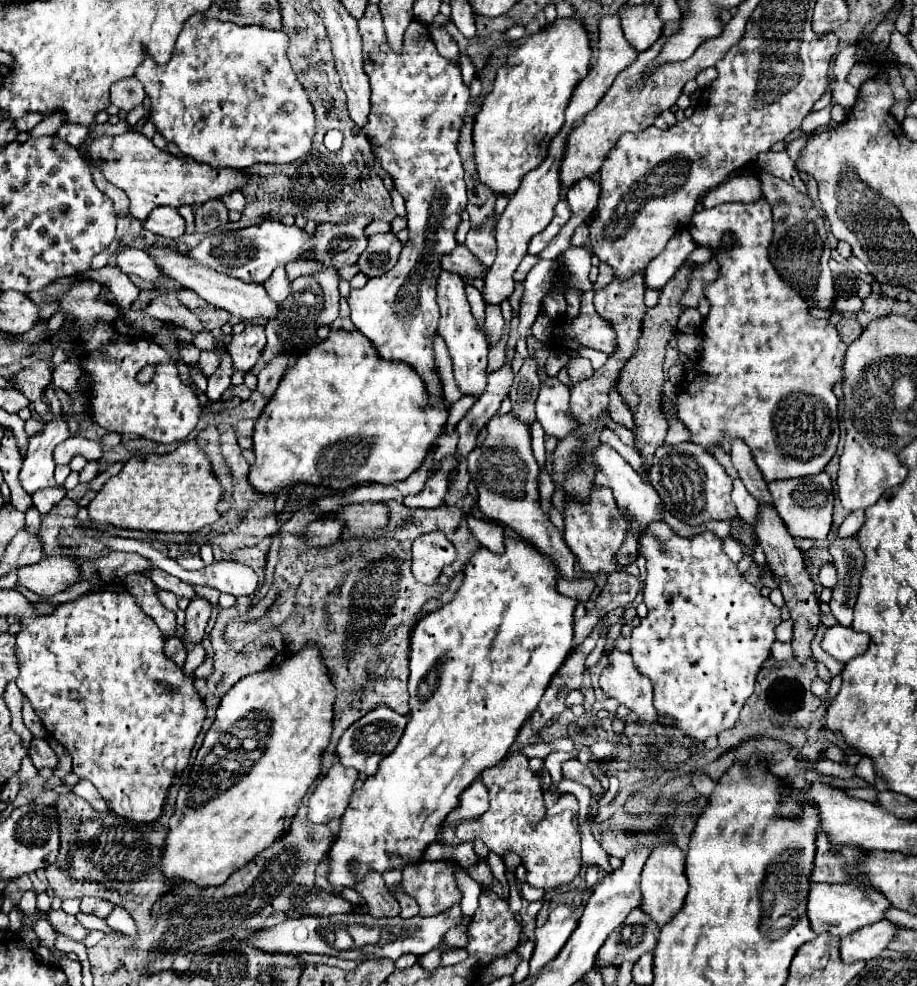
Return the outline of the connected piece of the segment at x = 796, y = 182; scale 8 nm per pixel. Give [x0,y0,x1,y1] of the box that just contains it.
[757,150,807,194]

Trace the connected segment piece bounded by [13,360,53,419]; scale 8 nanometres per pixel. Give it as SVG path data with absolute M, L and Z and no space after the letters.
M35 360L31 366L23 368L21 374L13 380L17 390L21 390L33 405L39 406L39 416L42 419L47 414L47 405L42 402L41 395L47 382L51 382L51 374L51 362L47 364L47 360Z

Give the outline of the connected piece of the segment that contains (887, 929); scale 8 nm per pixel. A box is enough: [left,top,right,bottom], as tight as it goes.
[841,920,899,962]

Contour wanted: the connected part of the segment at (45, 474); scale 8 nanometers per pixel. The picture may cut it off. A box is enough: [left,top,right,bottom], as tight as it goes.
[21,414,69,494]

